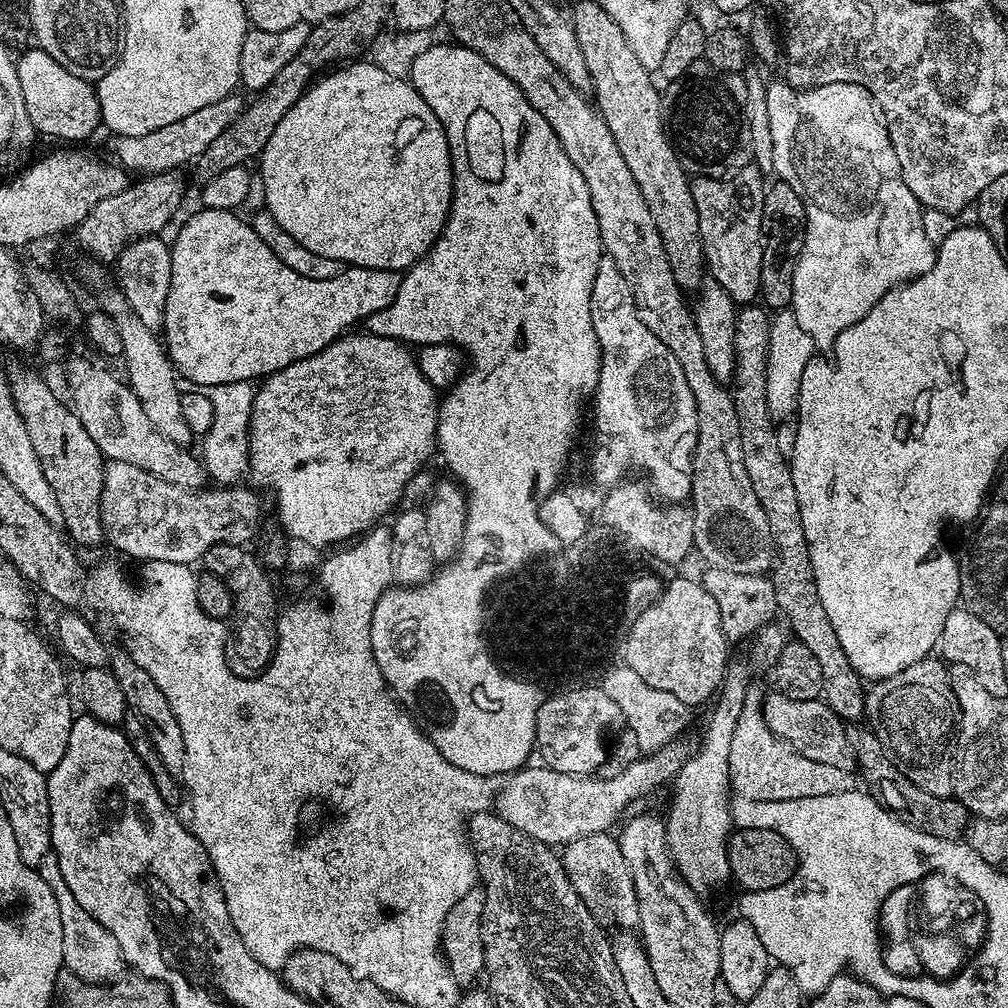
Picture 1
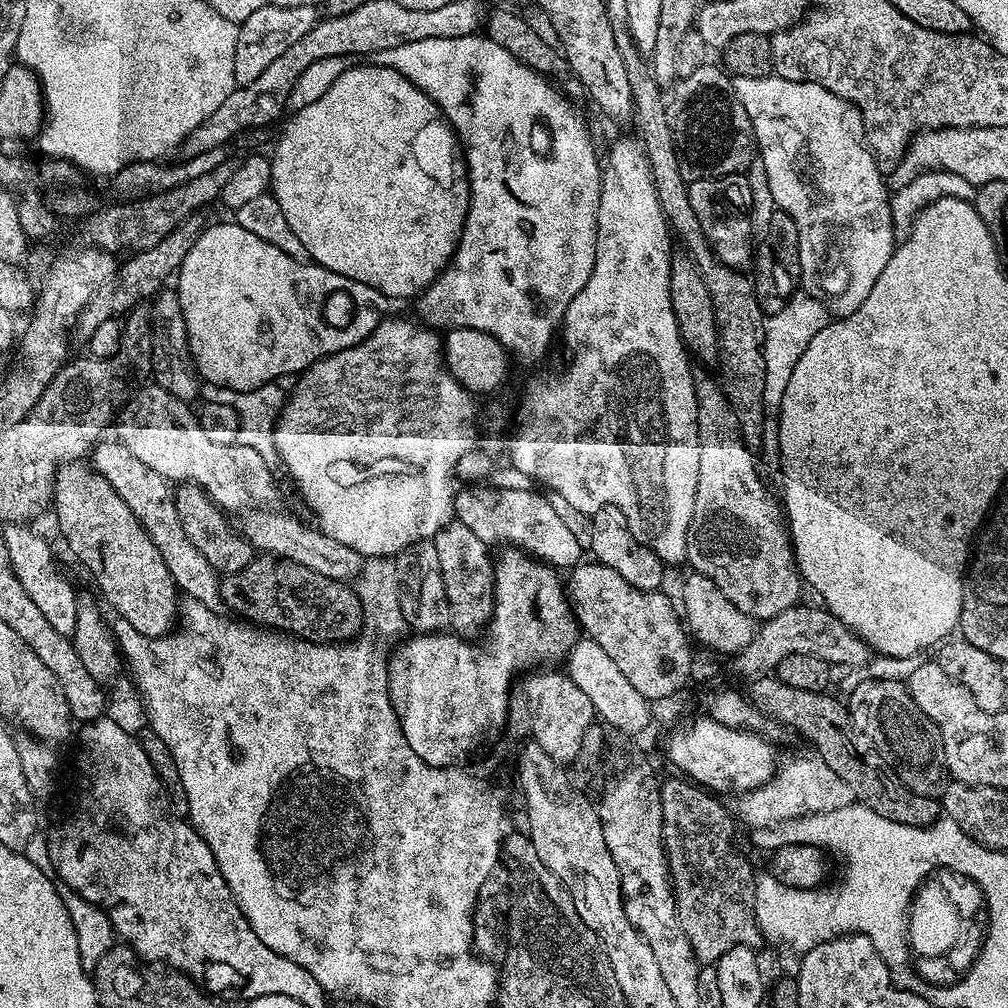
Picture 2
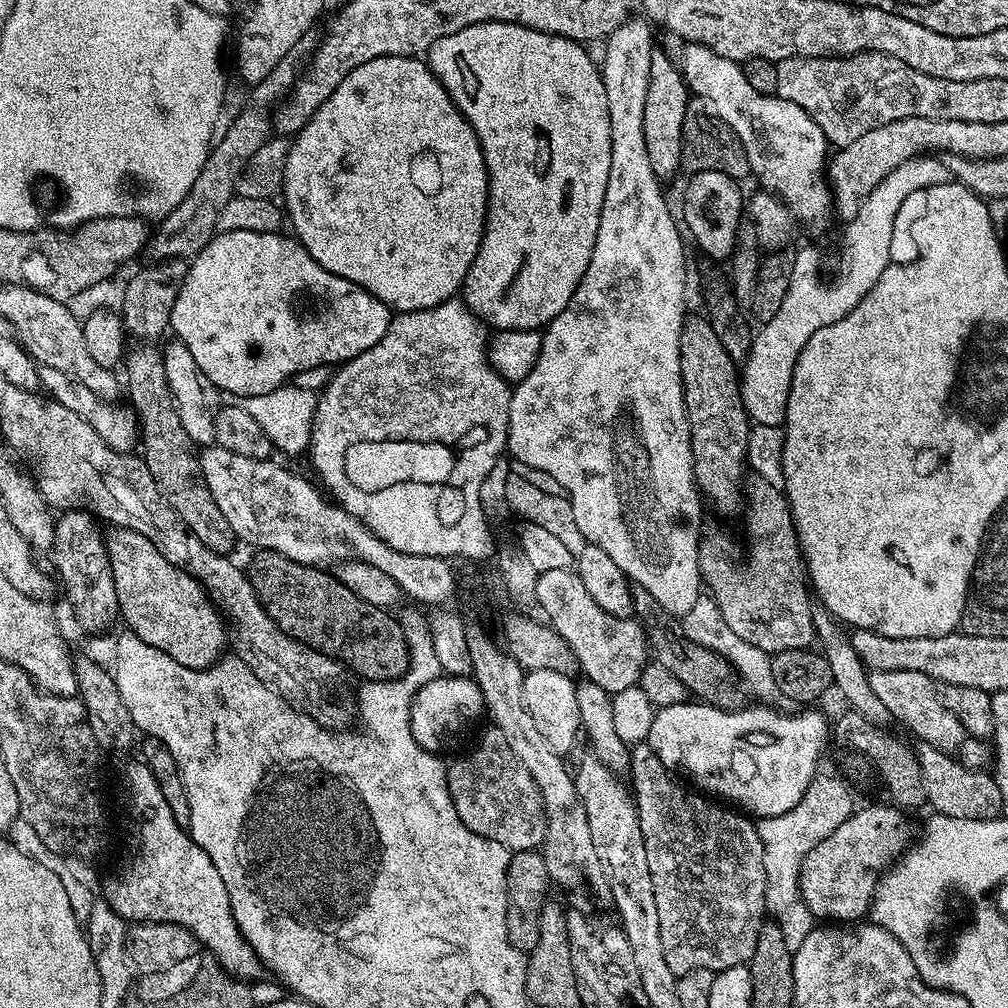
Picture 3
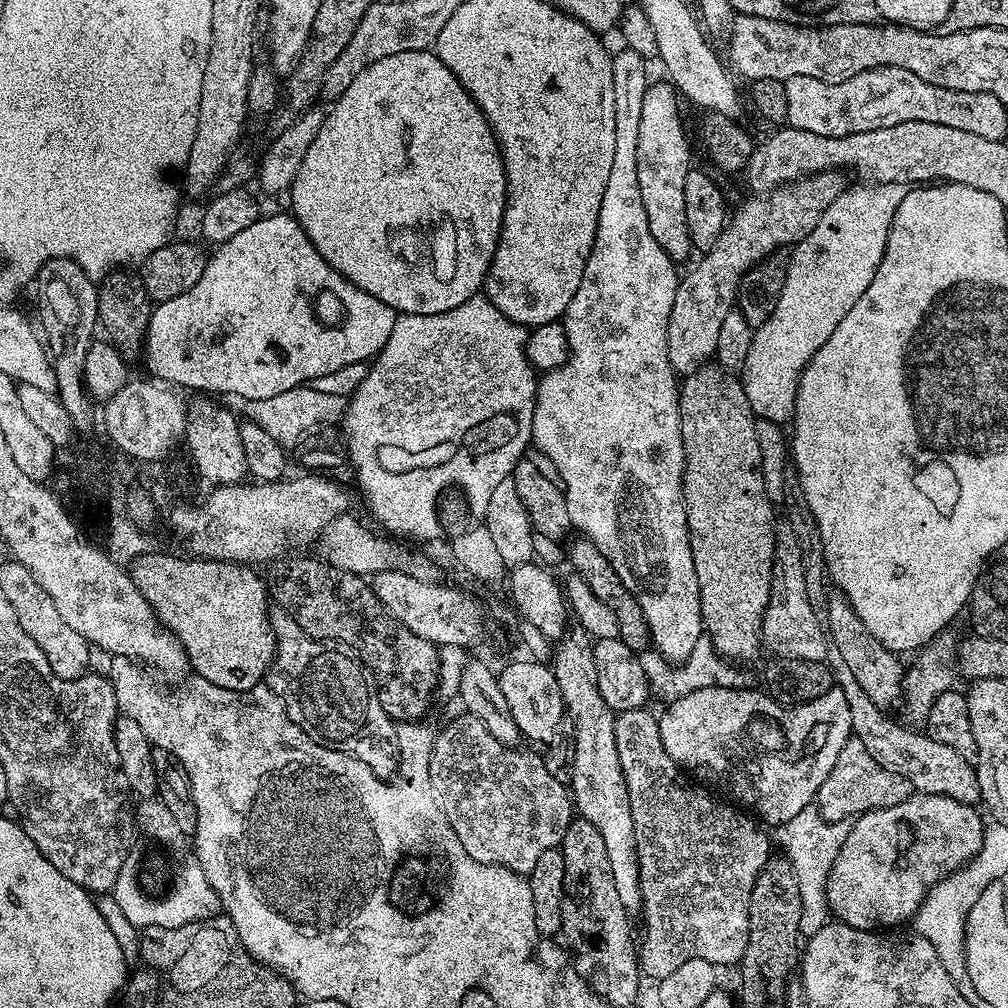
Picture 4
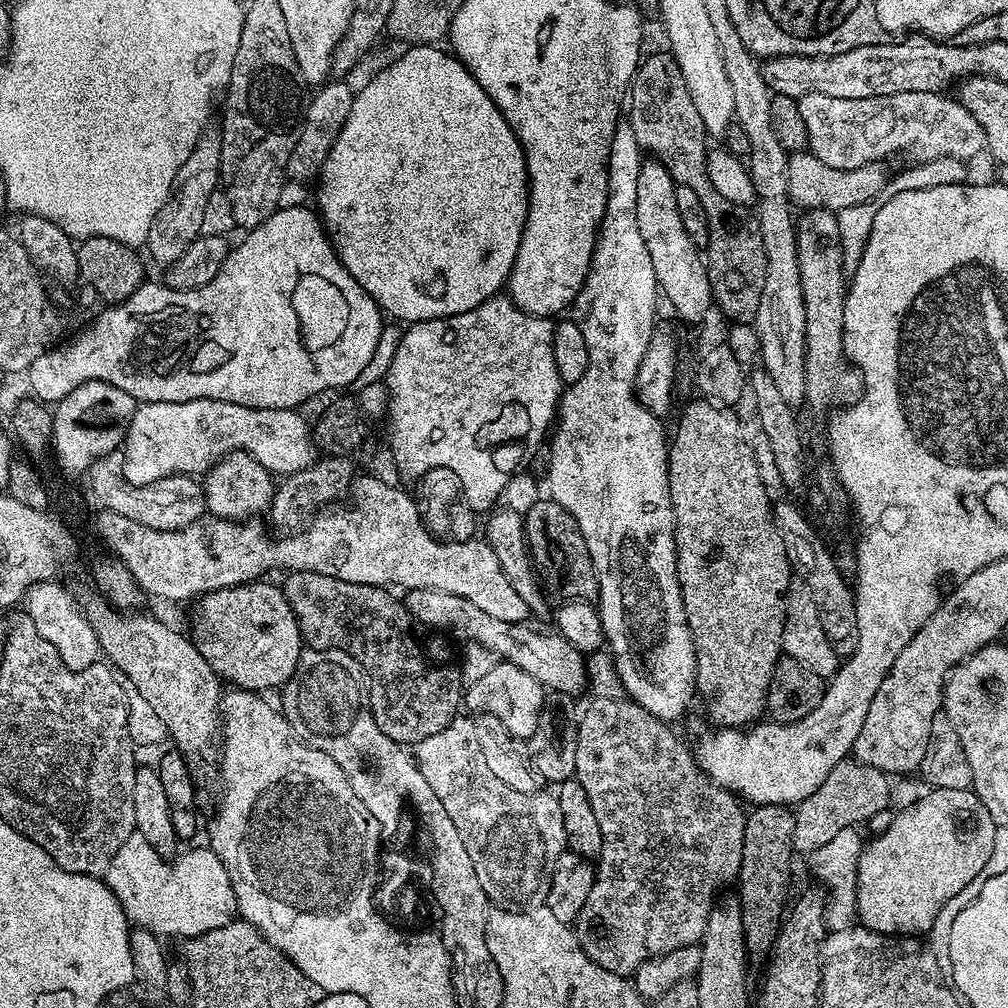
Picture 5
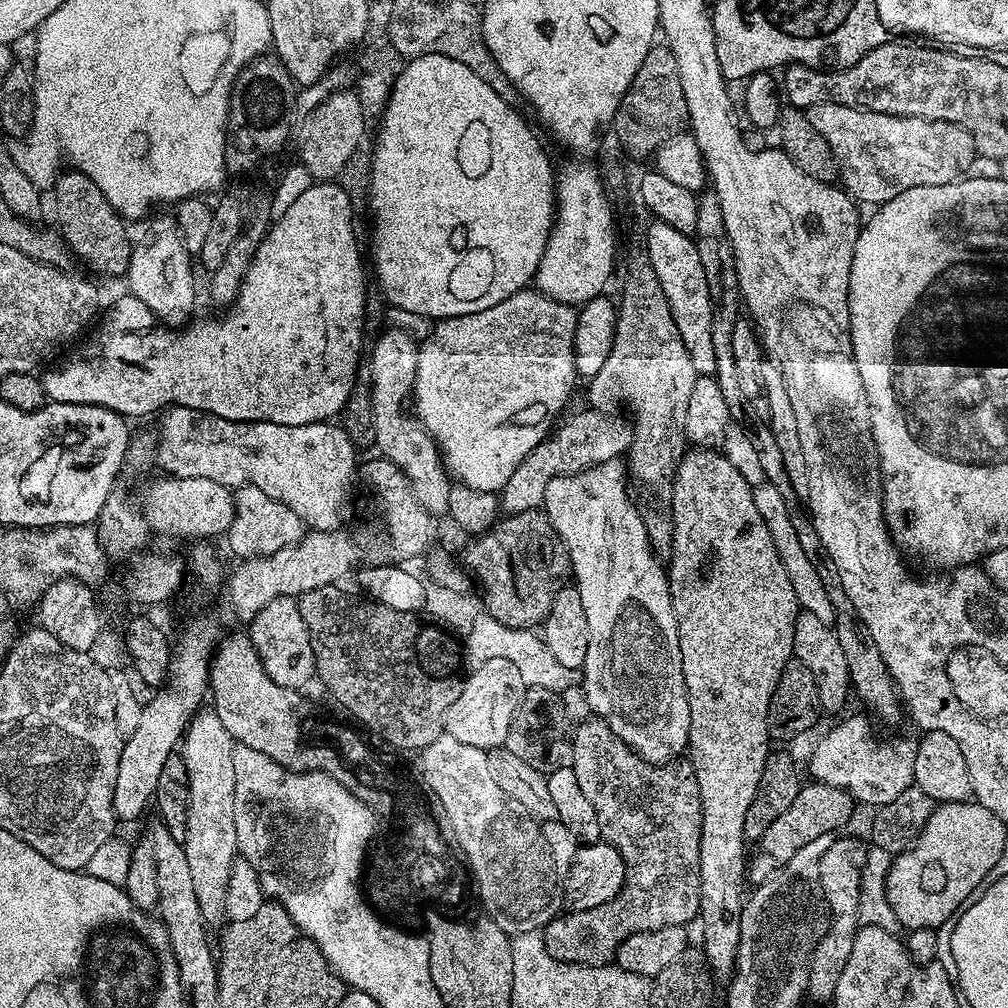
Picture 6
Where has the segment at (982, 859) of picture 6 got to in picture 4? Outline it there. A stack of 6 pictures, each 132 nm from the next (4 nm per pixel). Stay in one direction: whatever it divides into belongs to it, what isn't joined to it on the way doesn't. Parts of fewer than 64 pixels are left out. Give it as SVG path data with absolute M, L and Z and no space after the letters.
M914 794L910 798L906 798L906 802L898 802L898 806L886 806L878 810L870 810L862 812L859 816L851 821L852 829L847 829L844 832L844 841L838 850L838 858L834 858L834 866L830 870L830 874L826 878L826 898L828 899L829 913L839 923L846 926L854 926L858 930L866 930L867 932L878 932L881 930L892 930L897 926L904 924L915 917L916 911L922 906L922 902L928 897L930 891L939 880L945 876L950 876L963 868L968 861L973 860L980 852L982 841L980 841L980 825L985 822L985 817L976 813L977 809L971 804L963 804L960 801L955 801L954 798L939 796L938 794Z

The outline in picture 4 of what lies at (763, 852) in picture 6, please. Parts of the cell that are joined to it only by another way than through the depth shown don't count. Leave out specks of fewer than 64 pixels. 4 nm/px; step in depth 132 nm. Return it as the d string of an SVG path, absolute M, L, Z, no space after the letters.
M849 738L846 746L842 746L842 754L838 754L838 762L834 762L834 770L826 774L826 782L822 782L818 790L814 807L825 820L840 822L836 820L847 821L862 812L878 810L886 806L898 806L898 802L906 802L906 798L912 795L914 791L910 782L879 765L860 740Z

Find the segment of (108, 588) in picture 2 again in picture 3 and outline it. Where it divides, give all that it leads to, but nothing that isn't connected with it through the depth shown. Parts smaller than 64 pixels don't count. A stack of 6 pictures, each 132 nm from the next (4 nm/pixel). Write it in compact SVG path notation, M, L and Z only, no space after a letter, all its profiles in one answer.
M113 527L111 531L106 536L110 570L114 574L114 590L118 594L119 619L128 623L125 624L127 631L142 638L142 642L154 646L154 650L170 654L174 662L187 668L208 668L214 665L225 655L224 647L227 646L228 640L230 644L230 632L226 627L225 617L213 604L208 591L193 576L178 570L178 566L166 562L162 550L158 550L158 546L150 542L150 538L129 528Z

